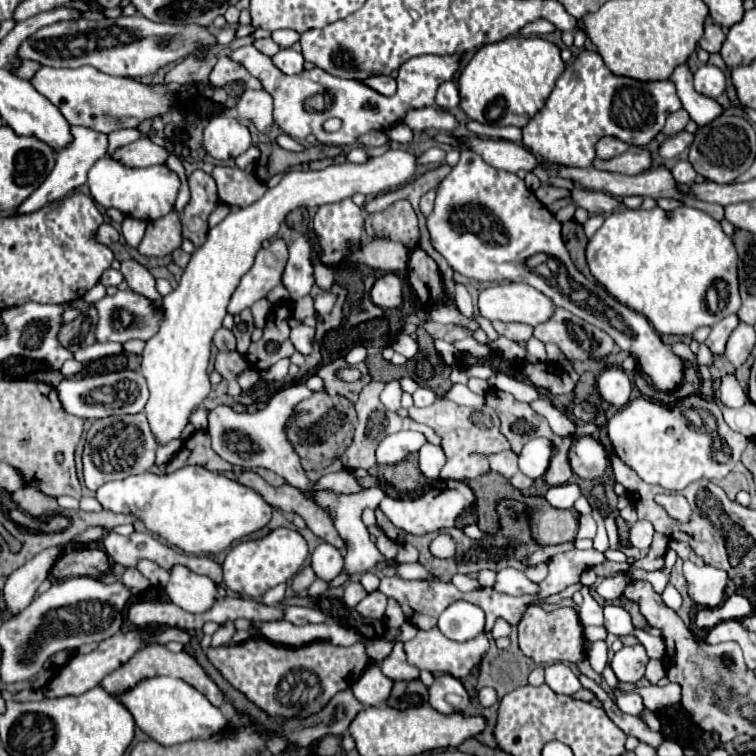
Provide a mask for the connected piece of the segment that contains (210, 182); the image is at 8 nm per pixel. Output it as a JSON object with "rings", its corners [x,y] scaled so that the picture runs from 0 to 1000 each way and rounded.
{"rings":[[[258,225],[247,235],[247,243],[253,251],[253,265],[239,283],[242,315],[253,317],[258,328],[263,328],[274,312],[274,288],[287,275],[287,249],[284,238],[269,225]]]}

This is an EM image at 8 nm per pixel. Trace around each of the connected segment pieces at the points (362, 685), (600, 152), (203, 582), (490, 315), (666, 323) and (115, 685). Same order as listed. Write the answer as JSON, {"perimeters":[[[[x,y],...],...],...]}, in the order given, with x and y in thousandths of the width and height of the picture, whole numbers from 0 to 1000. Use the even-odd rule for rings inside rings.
{"perimeters":[[[[488,878],[475,899],[464,907],[470,923],[483,934],[504,934],[515,923],[520,899],[515,899],[499,878]]],[[[798,180],[792,183],[792,188],[787,190],[787,198],[790,198],[790,206],[792,209],[811,209],[821,201],[827,201],[832,196],[832,190],[827,190],[824,185],[819,183],[808,183],[808,180]]],[[[245,749],[226,751],[224,772],[218,775],[229,799],[247,810],[271,810],[287,791],[287,775],[279,765],[258,759]]],[[[668,373],[636,384],[631,407],[634,415],[649,426],[663,423],[710,431],[729,421],[734,405],[721,389],[700,376]]],[[[898,272],[888,280],[880,280],[874,275],[864,275],[864,278],[816,278],[811,283],[806,283],[798,294],[798,299],[787,307],[787,312],[779,317],[776,323],[776,349],[779,349],[779,357],[784,362],[784,368],[811,392],[816,394],[819,399],[824,399],[827,405],[832,405],[835,410],[851,415],[861,429],[864,434],[872,439],[872,442],[917,442],[922,434],[927,431],[943,431],[946,426],[956,423],[962,415],[972,415],[980,405],[980,394],[978,394],[978,376],[975,376],[975,331],[972,331],[972,323],[970,317],[954,304],[954,296],[948,291],[943,291],[938,283],[927,280],[927,278],[919,278],[919,275],[909,275],[909,272]],[[946,370],[954,370],[956,373],[956,381],[951,381],[951,402],[948,402],[948,413],[938,413],[935,407],[935,399],[933,399],[933,389],[935,389],[935,381],[946,373]]],[[[194,852],[189,857],[184,857],[163,881],[157,881],[157,886],[142,892],[134,902],[134,907],[144,915],[144,918],[160,918],[171,910],[176,910],[184,899],[189,897],[197,897],[197,894],[210,894],[210,892],[224,892],[224,894],[231,894],[231,897],[239,897],[245,899],[247,905],[253,905],[255,910],[261,910],[282,934],[292,934],[295,929],[295,918],[292,913],[287,910],[287,905],[269,889],[269,884],[258,876],[258,870],[253,870],[247,862],[226,862],[221,860],[218,854],[210,854],[210,852]]]]}

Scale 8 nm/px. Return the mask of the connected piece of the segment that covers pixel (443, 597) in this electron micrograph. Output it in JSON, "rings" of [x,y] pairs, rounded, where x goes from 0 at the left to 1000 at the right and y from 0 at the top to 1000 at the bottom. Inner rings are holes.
{"rings":[[[528,762],[504,765],[501,780],[512,791],[520,791],[533,804],[536,817],[554,833],[575,831],[581,812],[604,794],[599,786],[599,775],[589,770],[533,767],[530,778],[522,780],[522,767],[530,767],[530,765]]]}

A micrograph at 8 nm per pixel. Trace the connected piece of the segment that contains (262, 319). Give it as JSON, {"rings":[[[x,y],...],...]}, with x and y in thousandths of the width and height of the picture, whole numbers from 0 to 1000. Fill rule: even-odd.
{"rings":[[[343,397],[332,405],[332,413],[335,413],[335,423],[337,423],[337,431],[340,434],[348,434],[351,426],[353,426],[353,415],[358,413],[358,402],[353,397]]]}

